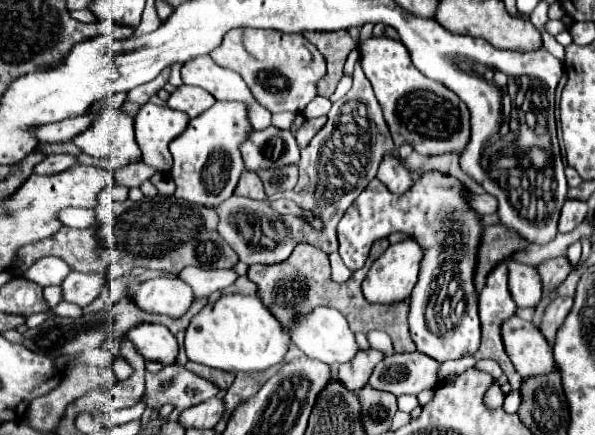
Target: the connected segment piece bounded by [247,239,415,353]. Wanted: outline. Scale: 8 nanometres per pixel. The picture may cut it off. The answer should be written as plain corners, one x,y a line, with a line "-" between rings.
387,239
375,241
371,247
371,255
365,263
363,269
355,271
351,275
349,281
345,283
335,283
331,279
331,269
329,269
329,257
327,253
323,253
321,249
307,245
307,243
299,243
293,251
293,255
281,263
273,263
273,265
249,265
247,277
257,285
257,293
261,303
273,313
273,317
281,323
283,329
289,329
289,323
293,317
299,315
307,315
311,313
315,307
333,307
337,311
341,311
353,333
369,333
373,329
385,331
395,345
395,351
415,351
415,343
409,335
409,323
407,323
407,315
409,315
409,299
399,301
399,303
391,303
391,305
379,305
379,303
369,303
363,297
361,291
361,283
371,267
371,263
389,247

